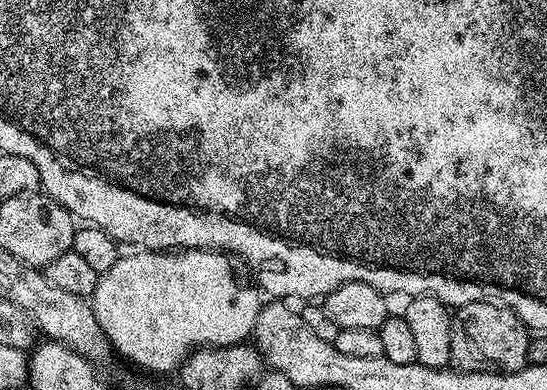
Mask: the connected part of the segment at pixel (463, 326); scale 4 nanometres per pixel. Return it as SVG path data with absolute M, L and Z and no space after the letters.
M476 301L460 306L453 313L451 327L451 362L462 373L514 373L525 368L531 340L530 330L518 319L513 310L493 301Z

